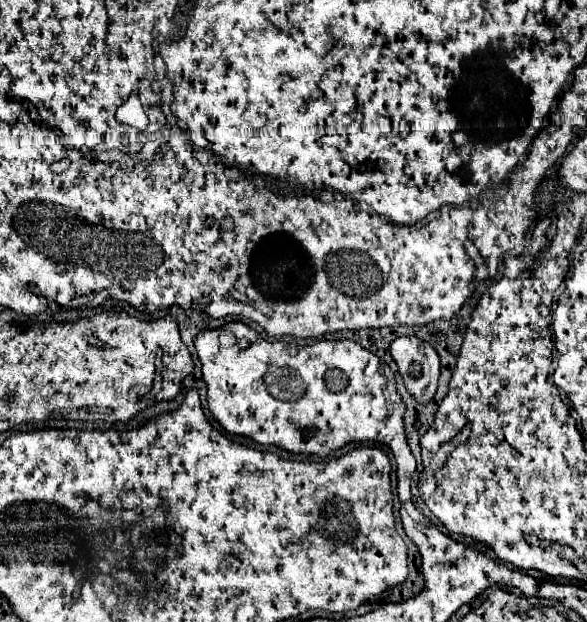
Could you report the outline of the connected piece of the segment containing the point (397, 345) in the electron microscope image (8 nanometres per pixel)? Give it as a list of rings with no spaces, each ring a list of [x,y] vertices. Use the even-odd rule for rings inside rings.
[[[400,336],[392,342],[390,354],[398,364],[408,392],[420,404],[428,404],[434,398],[440,376],[438,352],[416,336]]]

